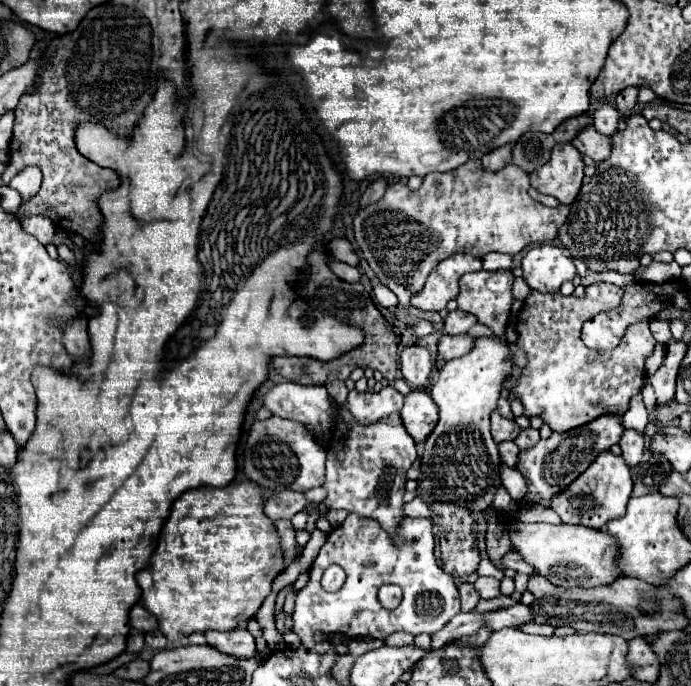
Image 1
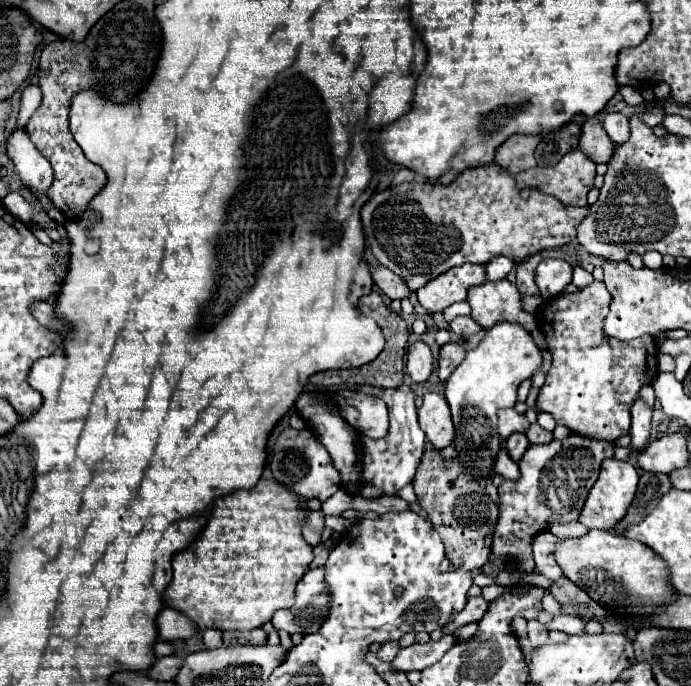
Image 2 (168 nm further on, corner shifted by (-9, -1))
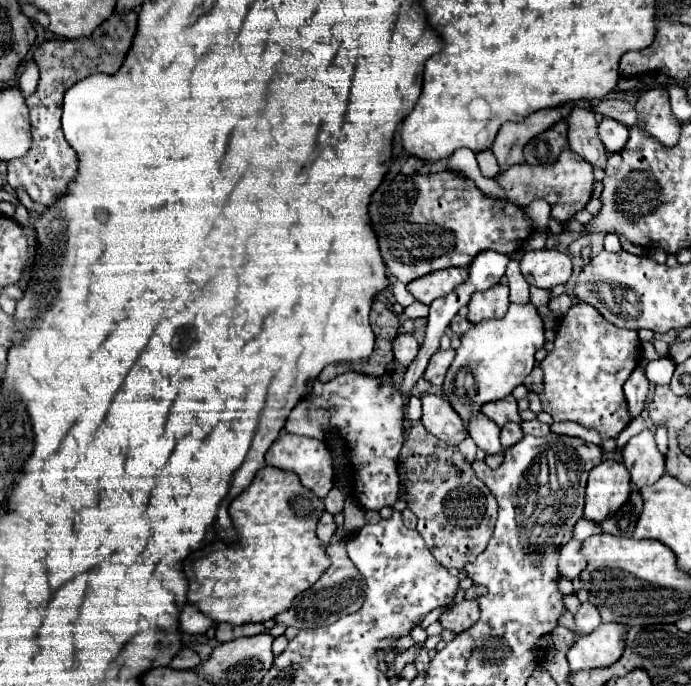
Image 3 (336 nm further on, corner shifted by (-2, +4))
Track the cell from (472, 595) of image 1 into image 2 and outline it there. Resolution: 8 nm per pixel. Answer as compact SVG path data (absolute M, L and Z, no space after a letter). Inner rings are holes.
M469 597L465 609L459 611L459 613L451 619L451 623L443 629L443 633L453 633L455 629L459 629L459 627L463 627L463 625L467 625L467 623L471 623L471 621L479 621L479 619L485 615L487 607L489 607L489 603L487 603L483 597Z

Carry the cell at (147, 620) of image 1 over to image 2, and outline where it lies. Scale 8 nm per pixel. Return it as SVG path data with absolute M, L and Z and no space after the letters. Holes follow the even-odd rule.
M165 607L157 615L157 629L159 629L159 637L165 641L189 639L191 635L195 635L195 625L187 617L183 617L181 613L169 607Z

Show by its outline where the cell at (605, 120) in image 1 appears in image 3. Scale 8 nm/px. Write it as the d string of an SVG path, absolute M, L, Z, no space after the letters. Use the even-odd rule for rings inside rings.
M604 118L598 124L598 136L610 154L620 152L624 148L624 144L628 142L628 128L612 118Z

